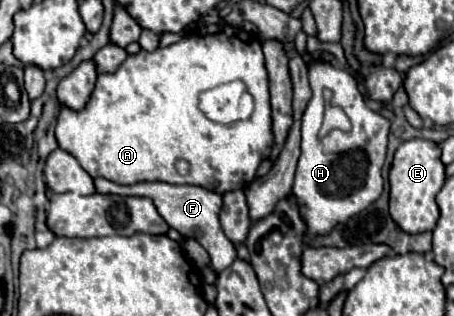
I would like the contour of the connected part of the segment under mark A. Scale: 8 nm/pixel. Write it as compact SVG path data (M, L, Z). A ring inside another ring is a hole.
M207 25L207 27L201 27L197 29L195 35L189 35L185 39L181 39L179 43L175 45L169 45L165 49L157 49L153 53L147 53L147 51L139 51L137 55L129 55L125 59L125 63L117 69L117 73L113 75L99 75L97 77L97 85L95 85L95 91L89 99L89 103L85 105L83 111L71 111L67 107L61 107L61 113L59 113L59 119L57 119L57 143L63 151L67 151L69 155L73 155L79 165L91 175L91 177L105 177L113 183L119 183L119 185L135 185L135 183L141 183L141 181L165 181L165 183L187 183L187 185L199 185L199 187L205 187L213 193L227 193L227 191L235 191L235 189L245 189L255 173L257 173L257 167L263 159L269 157L271 153L271 145L273 145L273 133L271 133L271 105L269 105L269 79L267 79L267 69L265 69L265 57L263 57L263 49L261 49L261 43L255 35L249 35L247 31L239 29L239 27L233 27L233 25ZM231 81L241 81L245 83L249 95L253 97L253 113L245 119L245 121L235 121L233 127L231 125L221 125L221 123L215 123L211 119L207 119L201 109L199 109L199 95L207 89L213 89L217 85L223 85L223 83L231 83ZM177 159L185 159L191 163L191 169L187 175L179 175L175 173L175 161Z

